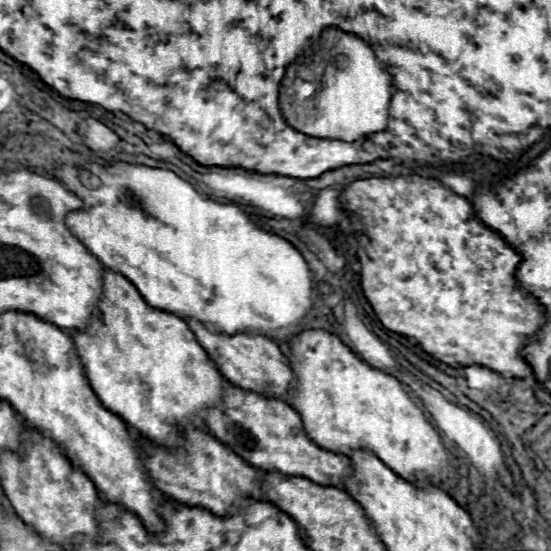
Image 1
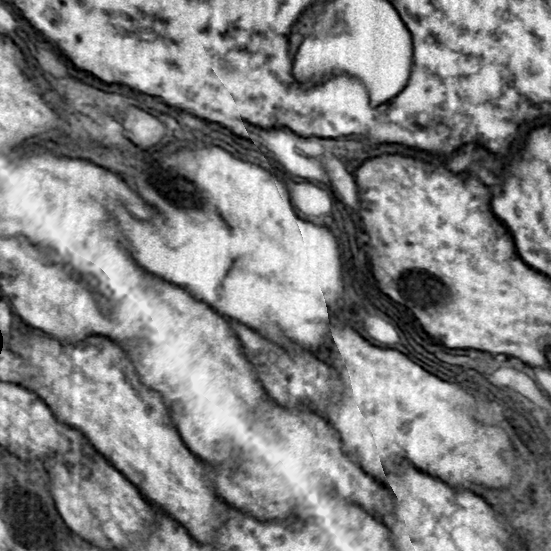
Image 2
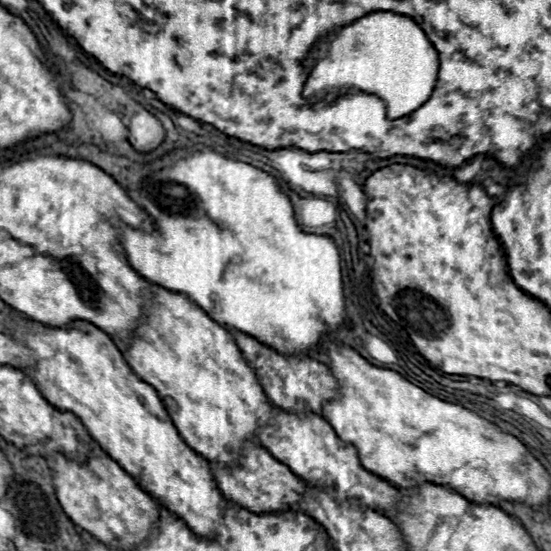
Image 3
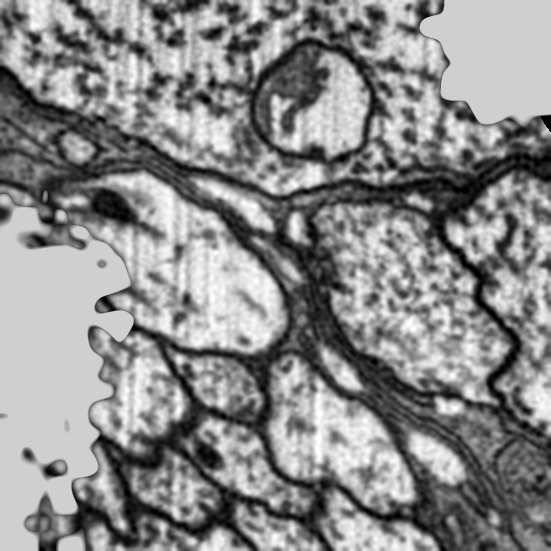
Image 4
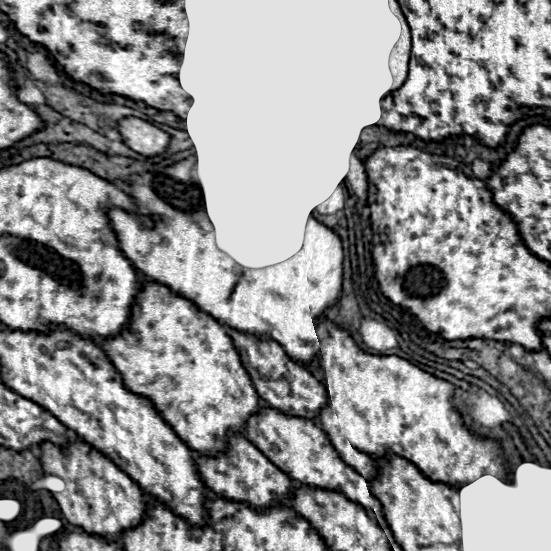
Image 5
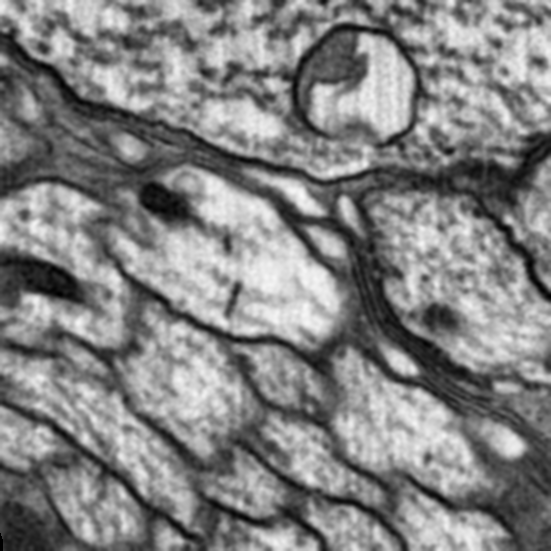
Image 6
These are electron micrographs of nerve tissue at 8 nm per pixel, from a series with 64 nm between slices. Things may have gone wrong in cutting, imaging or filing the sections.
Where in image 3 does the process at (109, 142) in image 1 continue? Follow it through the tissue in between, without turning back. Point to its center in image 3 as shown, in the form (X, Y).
(145, 133)

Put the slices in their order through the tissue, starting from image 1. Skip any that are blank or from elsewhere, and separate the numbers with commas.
1, 4, 6, 5, 2, 3

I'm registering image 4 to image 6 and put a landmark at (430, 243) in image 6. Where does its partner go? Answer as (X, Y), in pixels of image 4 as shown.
(381, 262)

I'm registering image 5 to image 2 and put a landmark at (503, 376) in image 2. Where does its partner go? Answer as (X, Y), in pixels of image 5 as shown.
(503, 365)

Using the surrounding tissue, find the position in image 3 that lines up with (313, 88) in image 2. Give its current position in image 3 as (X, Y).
(325, 108)

